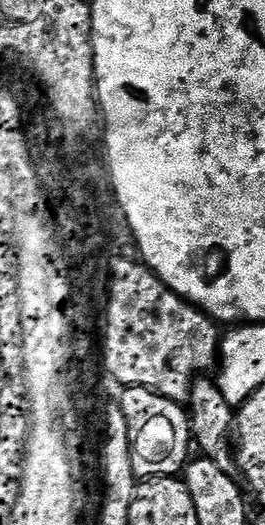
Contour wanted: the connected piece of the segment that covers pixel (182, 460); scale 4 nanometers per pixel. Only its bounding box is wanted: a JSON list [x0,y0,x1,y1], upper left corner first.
[120,387,192,476]

